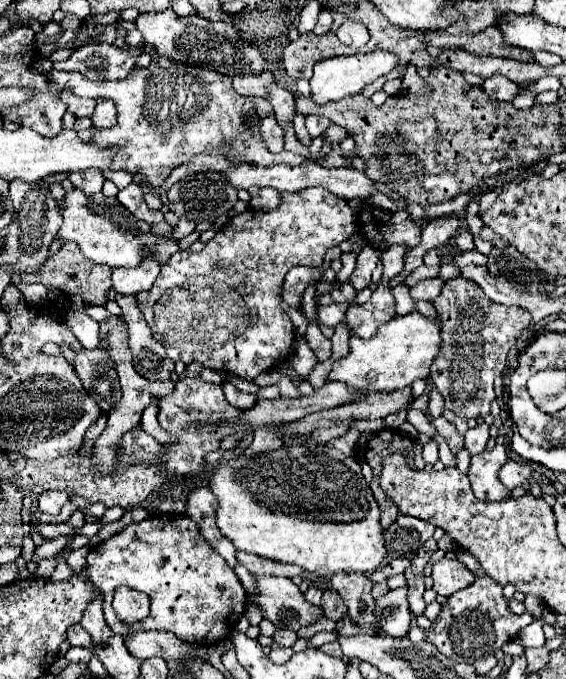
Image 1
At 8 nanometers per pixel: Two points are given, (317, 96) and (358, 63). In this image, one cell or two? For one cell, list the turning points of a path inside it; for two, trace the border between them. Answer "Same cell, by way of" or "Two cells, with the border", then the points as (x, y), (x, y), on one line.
Same cell, by way of (339, 75)

